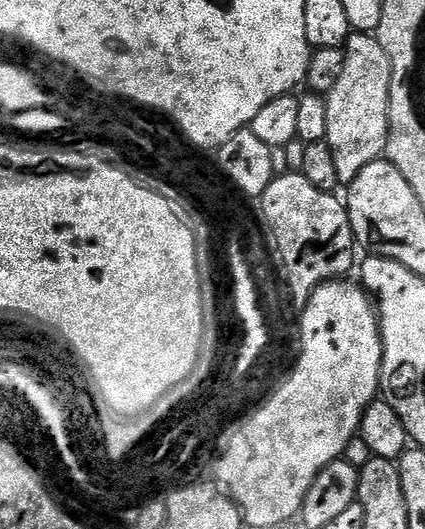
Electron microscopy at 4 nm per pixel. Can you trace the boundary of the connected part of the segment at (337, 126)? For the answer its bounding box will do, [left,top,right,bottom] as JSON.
[325,34,390,186]

